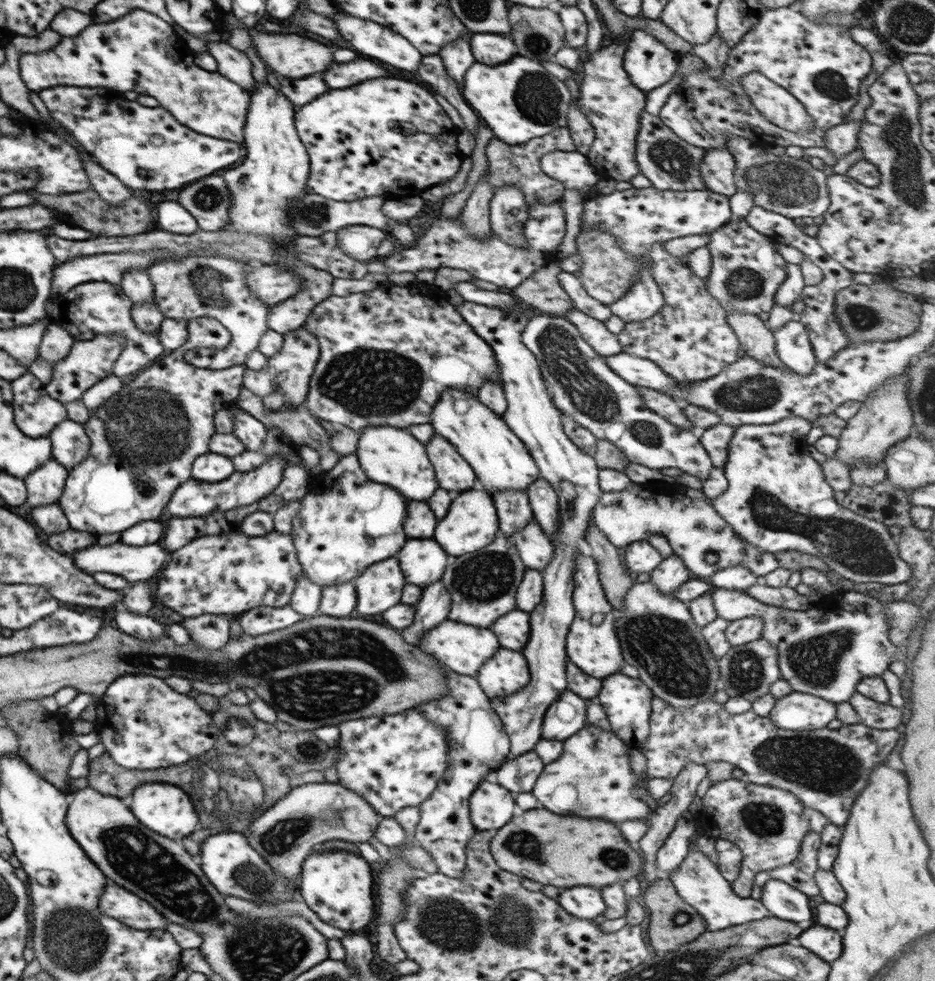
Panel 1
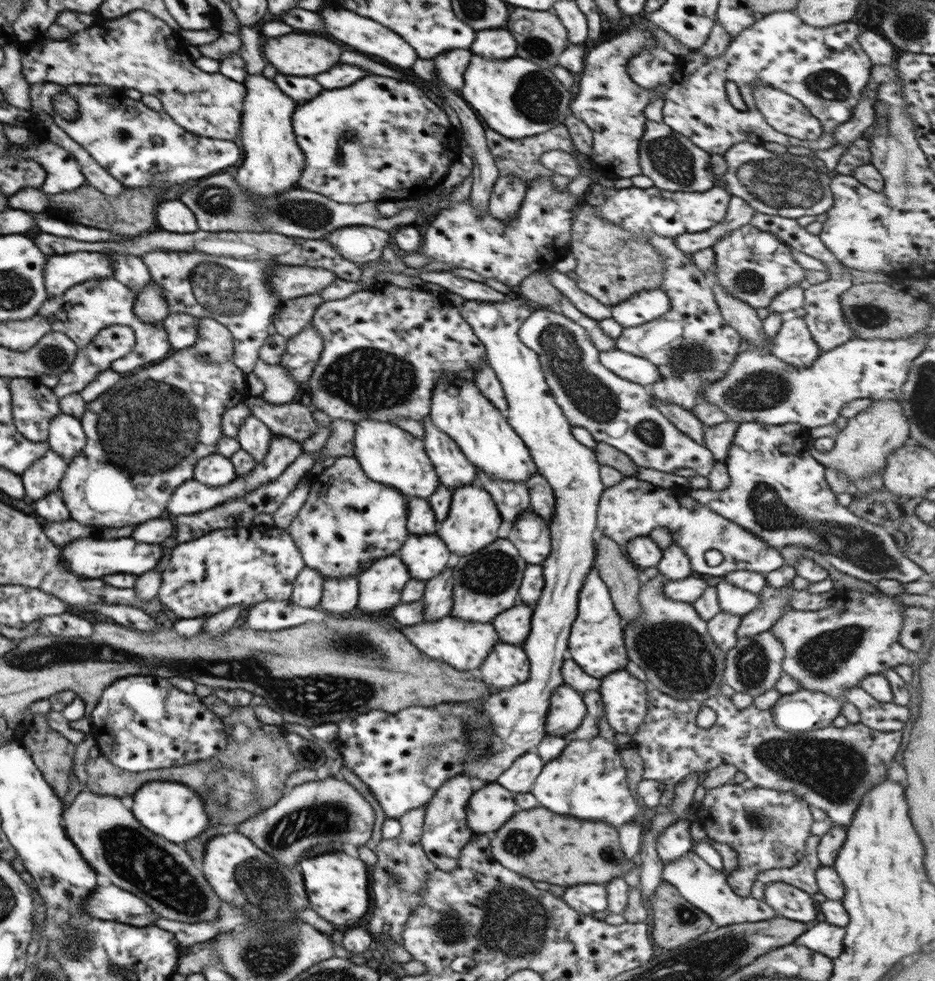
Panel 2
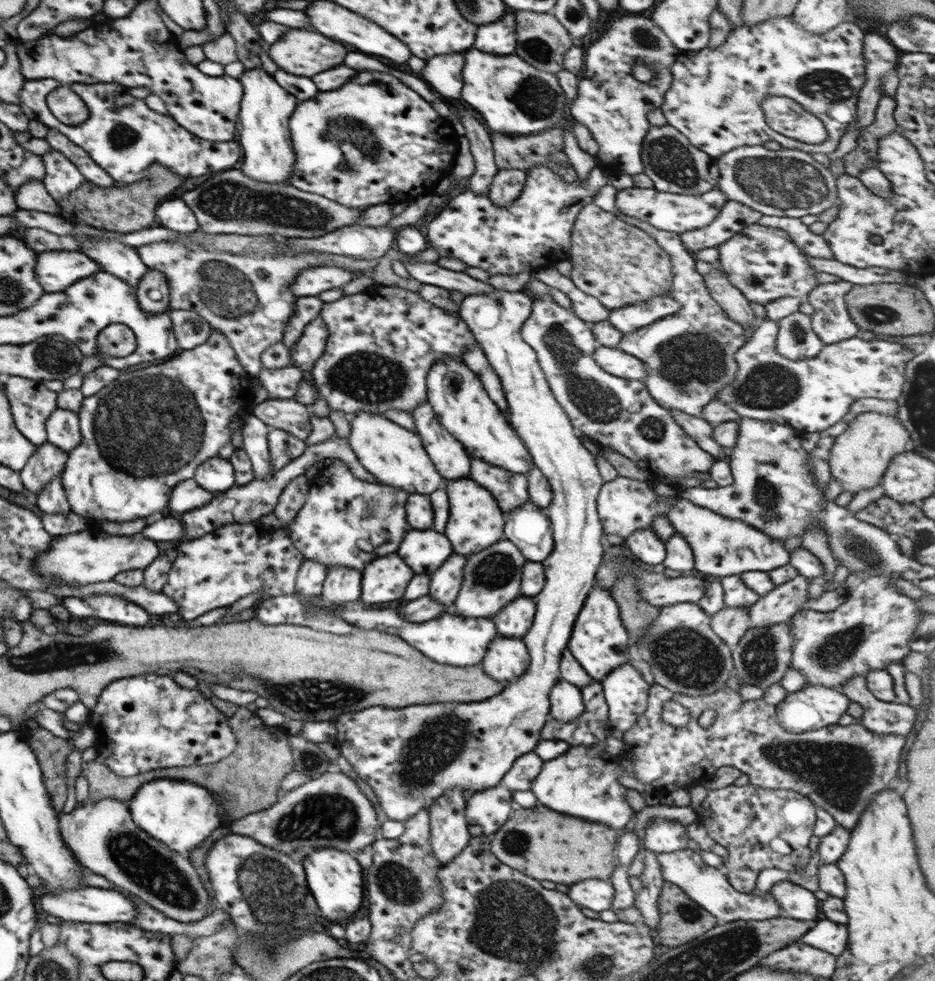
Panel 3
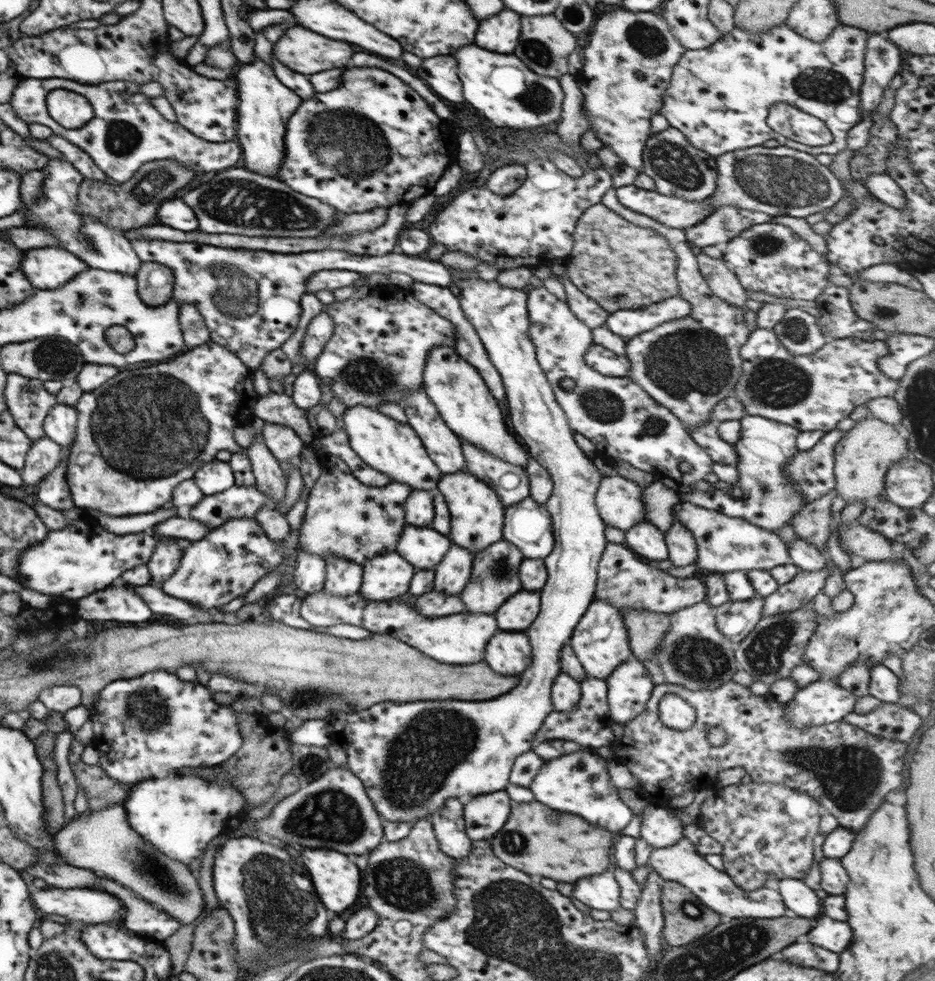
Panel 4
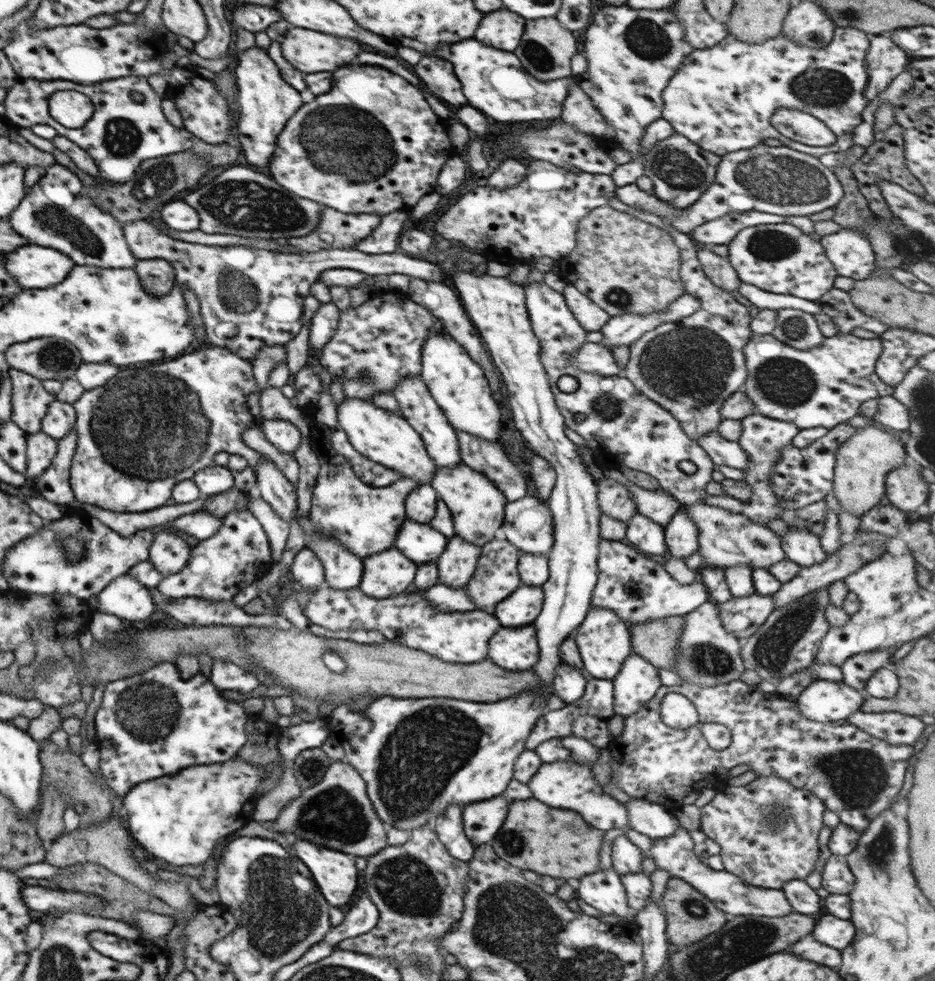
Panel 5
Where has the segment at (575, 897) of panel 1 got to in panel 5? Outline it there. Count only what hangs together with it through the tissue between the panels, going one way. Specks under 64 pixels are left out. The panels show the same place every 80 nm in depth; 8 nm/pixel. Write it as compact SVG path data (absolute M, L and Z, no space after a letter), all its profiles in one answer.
M613 867L600 869L578 879L576 896L585 904L603 914L623 918L625 924L633 924L635 910L626 903L625 889Z

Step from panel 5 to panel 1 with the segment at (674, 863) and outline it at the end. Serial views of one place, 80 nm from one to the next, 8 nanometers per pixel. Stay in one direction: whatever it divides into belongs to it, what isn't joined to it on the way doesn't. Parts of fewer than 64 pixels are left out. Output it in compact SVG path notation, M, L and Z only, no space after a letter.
M694 842L689 846L688 853L681 864L673 872L667 874L667 879L672 882L679 898L694 908L704 920L705 931L723 930L729 926L769 916L769 912L759 904L759 900L737 896L730 883L720 875L716 864L697 850Z

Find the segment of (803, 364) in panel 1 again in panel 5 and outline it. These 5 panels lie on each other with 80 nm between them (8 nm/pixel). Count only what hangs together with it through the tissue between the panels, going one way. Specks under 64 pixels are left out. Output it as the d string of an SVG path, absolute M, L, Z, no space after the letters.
M789 308L776 311L775 326L770 335L803 351L815 348L824 339L812 314Z

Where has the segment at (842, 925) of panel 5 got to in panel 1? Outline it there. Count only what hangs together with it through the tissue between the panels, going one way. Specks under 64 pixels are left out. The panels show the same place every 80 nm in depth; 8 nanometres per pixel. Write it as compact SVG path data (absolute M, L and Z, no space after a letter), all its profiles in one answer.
M811 924L811 928L802 930L793 942L799 942L798 946L807 948L821 960L833 962L841 954L841 939L842 936L837 930Z

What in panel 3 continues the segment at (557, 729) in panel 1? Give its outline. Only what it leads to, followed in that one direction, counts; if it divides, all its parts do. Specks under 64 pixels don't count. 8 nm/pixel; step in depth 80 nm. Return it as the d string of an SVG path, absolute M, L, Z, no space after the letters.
M561 678L551 688L548 701L550 702L548 716L559 722L575 720L584 709L580 689Z

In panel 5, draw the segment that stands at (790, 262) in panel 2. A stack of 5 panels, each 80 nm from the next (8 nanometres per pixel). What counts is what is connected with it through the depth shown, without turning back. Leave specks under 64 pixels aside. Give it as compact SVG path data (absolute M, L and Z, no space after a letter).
M784 223L757 224L739 230L726 244L727 259L740 282L753 284L765 292L790 294L816 301L833 286L838 275L827 260L819 241Z

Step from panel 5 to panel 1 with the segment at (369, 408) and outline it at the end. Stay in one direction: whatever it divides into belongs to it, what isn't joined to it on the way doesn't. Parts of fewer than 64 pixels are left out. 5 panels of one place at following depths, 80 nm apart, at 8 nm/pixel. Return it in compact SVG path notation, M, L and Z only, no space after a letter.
M366 425L358 433L354 455L370 481L393 488L407 501L426 501L437 490L438 482L424 445L407 430L385 425Z

